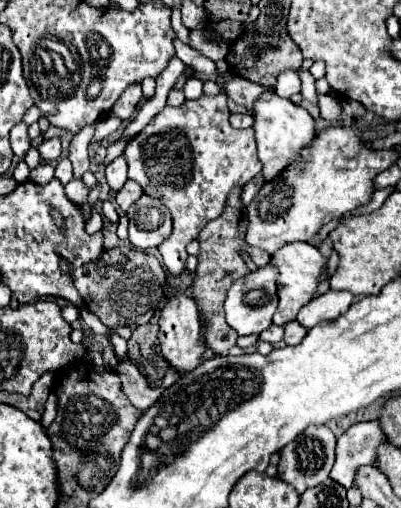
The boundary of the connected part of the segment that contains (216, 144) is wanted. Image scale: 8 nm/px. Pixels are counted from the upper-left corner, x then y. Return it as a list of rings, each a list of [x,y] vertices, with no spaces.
[[[221,92],[219,96],[201,96],[197,100],[185,100],[179,108],[165,106],[125,148],[123,152],[127,166],[129,166],[129,178],[139,182],[141,188],[153,196],[159,198],[173,216],[173,234],[163,240],[157,248],[161,254],[163,268],[173,274],[181,276],[187,262],[187,250],[185,246],[197,238],[197,234],[203,230],[203,226],[223,214],[227,194],[235,186],[247,184],[255,174],[263,170],[263,164],[257,156],[257,144],[255,134],[251,128],[235,130],[229,124],[227,114],[227,96]]]

